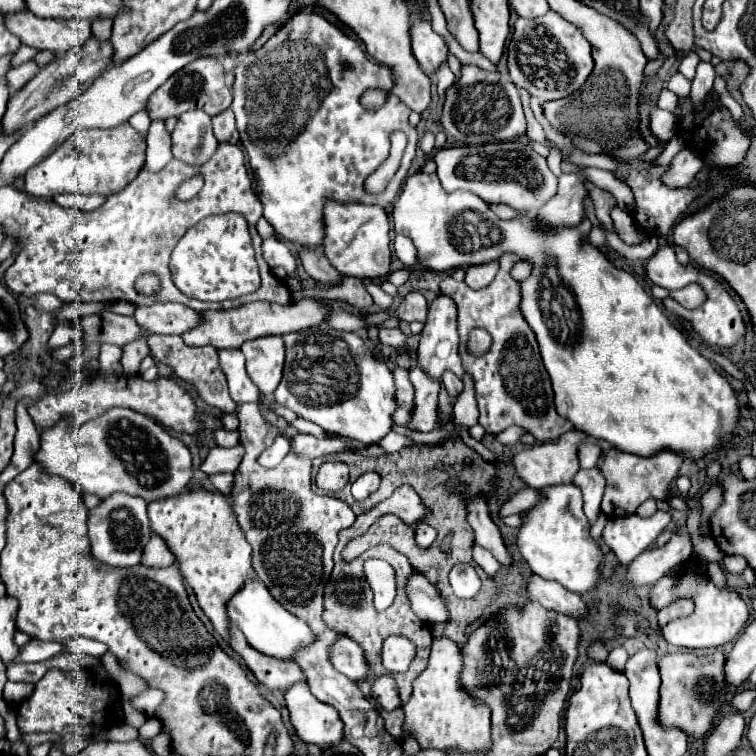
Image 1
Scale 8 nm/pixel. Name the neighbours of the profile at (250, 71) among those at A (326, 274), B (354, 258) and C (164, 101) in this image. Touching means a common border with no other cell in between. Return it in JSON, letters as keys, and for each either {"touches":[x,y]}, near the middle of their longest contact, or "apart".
{"A":{"touches":[311,246]},"B":{"touches":[344,202]},"C":{"touches":[232,97]}}

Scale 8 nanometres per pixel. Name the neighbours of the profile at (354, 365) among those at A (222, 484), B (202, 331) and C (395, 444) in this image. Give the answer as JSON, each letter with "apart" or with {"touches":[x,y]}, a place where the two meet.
{"A":"apart","B":{"touches":[303,330]},"C":{"touches":[382,437]}}

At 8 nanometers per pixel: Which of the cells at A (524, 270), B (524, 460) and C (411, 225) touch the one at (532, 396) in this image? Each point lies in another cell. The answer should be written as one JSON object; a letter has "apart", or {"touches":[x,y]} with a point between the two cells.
{"A":{"touches":[510,273]},"B":{"touches":[564,433]},"C":{"touches":[541,359]}}

